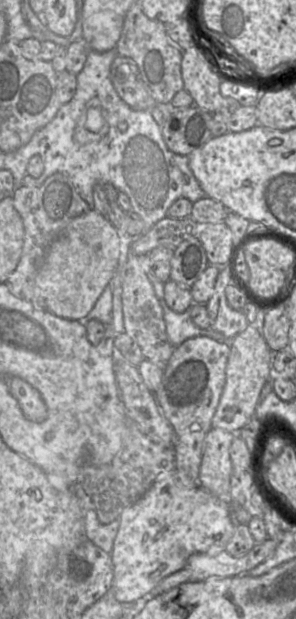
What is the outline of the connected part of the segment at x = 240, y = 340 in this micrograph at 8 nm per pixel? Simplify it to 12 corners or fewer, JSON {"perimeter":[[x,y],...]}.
{"perimeter":[[249,325],[229,340],[212,429],[240,432],[271,384],[271,349]]}

